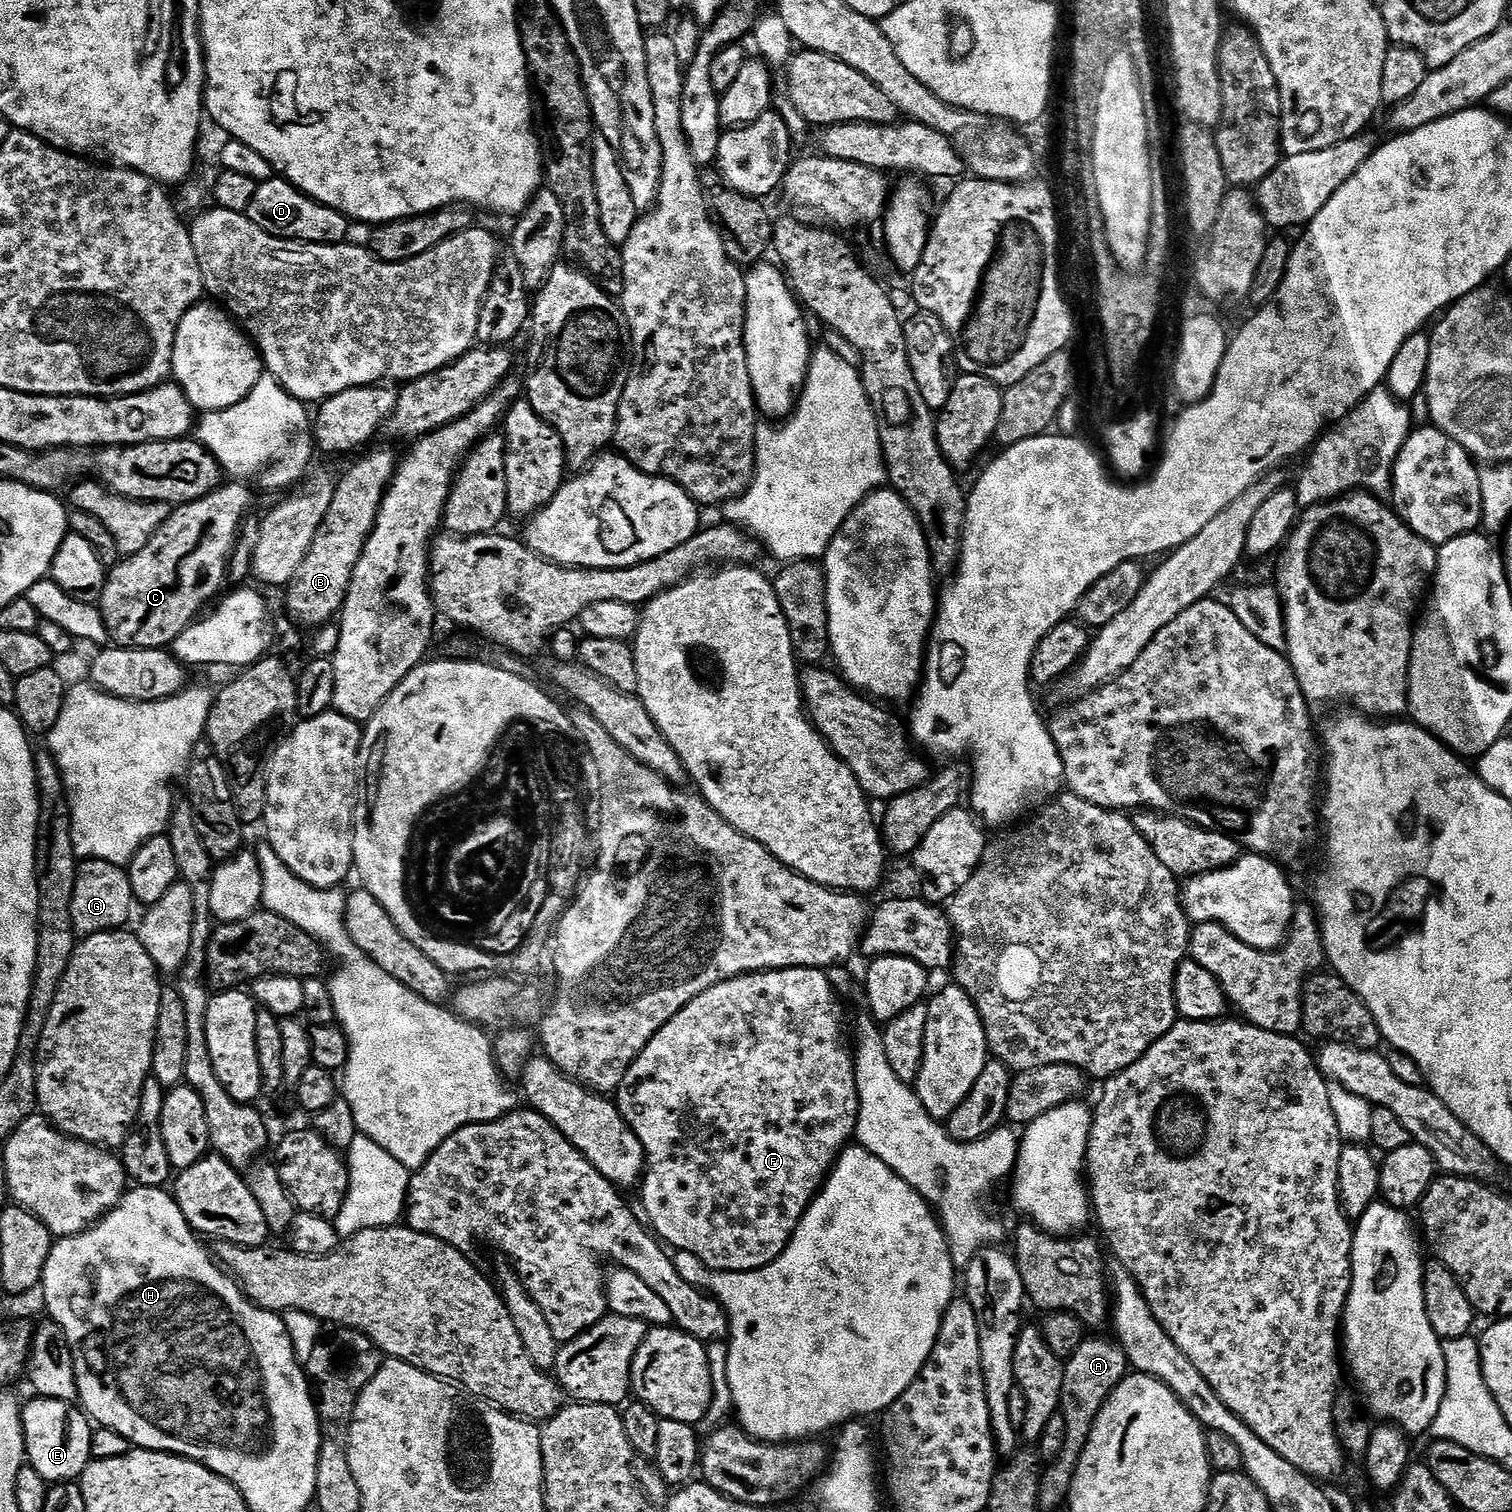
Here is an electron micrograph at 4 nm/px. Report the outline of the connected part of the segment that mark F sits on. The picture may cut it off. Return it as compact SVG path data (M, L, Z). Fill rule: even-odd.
M778 968L763 972L748 972L744 976L735 976L732 980L718 982L714 986L710 986L710 990L698 994L698 998L694 998L681 1012L674 1014L674 1018L670 1018L670 1022L666 1022L666 1026L662 1026L662 1030L658 1030L658 1034L654 1034L654 1038L650 1038L650 1042L644 1047L642 1054L636 1056L636 1061L630 1066L626 1078L620 1083L618 1107L620 1113L624 1115L624 1120L632 1127L634 1134L638 1134L638 1138L644 1147L646 1171L642 1177L645 1212L643 1212L643 1215L646 1217L651 1231L665 1245L671 1246L673 1244L673 1249L676 1252L689 1252L698 1258L702 1258L704 1265L714 1269L715 1272L759 1272L767 1269L768 1264L777 1260L786 1250L786 1246L792 1241L792 1235L796 1233L797 1226L800 1225L800 1220L804 1217L804 1211L812 1205L812 1199L824 1187L824 1182L827 1180L833 1164L836 1163L836 1159L839 1158L846 1145L856 1135L856 1123L858 1122L858 1110L860 1109L860 1095L856 1085L856 1062L853 1049L851 1047L848 1049L848 1040L844 1037L844 1016L840 1013L840 1004L836 1000L840 1001L838 993L832 988L832 982L827 971L822 968Z

